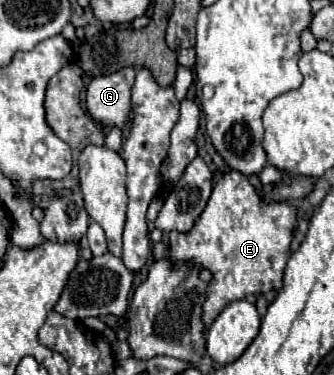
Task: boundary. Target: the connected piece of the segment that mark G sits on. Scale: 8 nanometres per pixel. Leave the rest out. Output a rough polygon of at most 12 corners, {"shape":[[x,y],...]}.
{"shape":[[135,68],[97,76],[87,86],[95,122],[123,128]]}

